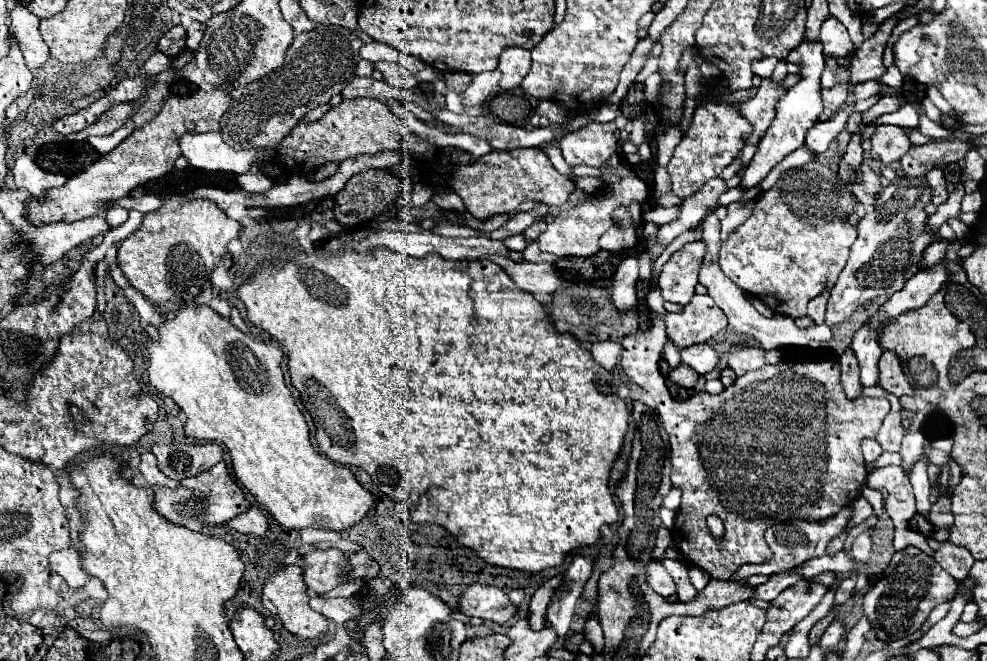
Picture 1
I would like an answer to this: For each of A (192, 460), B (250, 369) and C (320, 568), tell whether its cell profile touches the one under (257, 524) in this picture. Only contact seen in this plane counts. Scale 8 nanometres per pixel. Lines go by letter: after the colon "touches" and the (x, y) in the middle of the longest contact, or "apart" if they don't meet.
A: apart
B: touches (263, 508)
C: apart

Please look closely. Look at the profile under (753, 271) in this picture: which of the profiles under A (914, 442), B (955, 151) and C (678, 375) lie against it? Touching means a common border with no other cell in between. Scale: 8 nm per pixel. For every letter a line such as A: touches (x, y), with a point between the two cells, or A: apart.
A: apart
B: apart
C: apart

